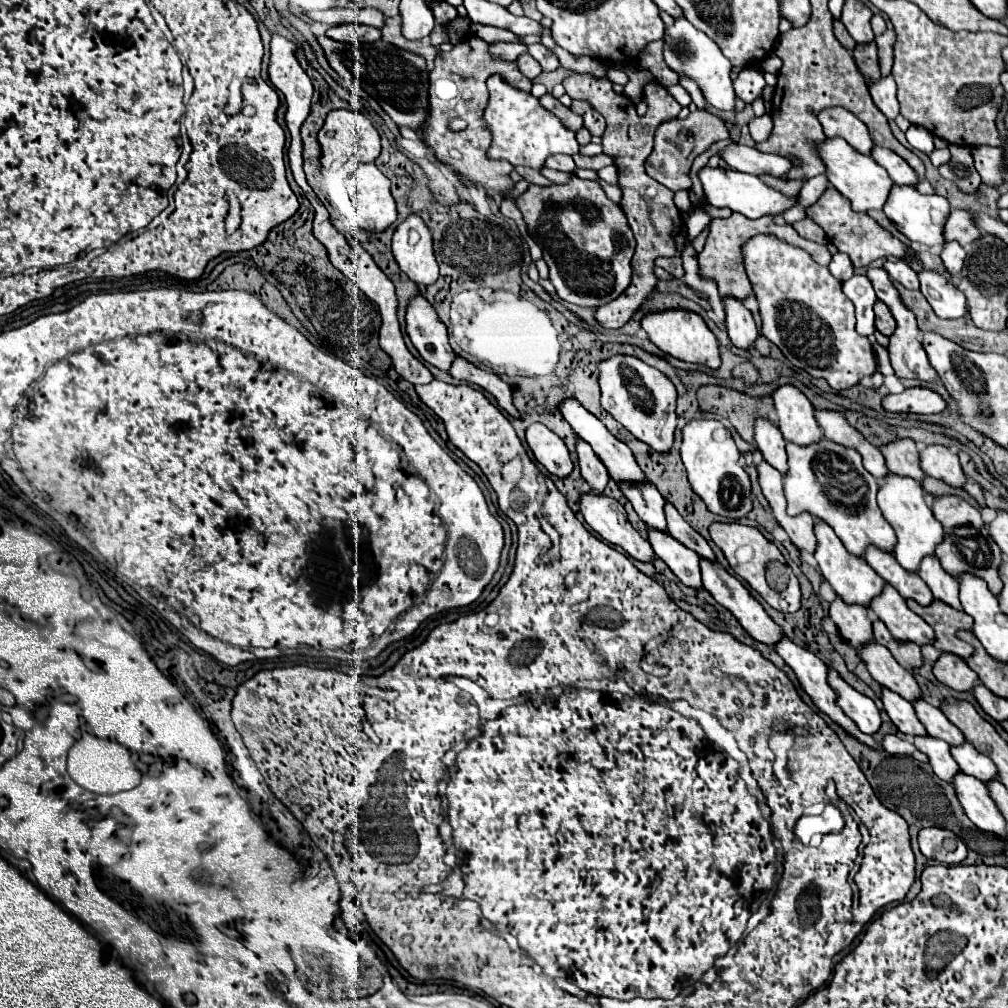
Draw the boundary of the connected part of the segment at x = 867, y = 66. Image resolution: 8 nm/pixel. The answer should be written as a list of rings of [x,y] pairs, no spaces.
[[[869,42],[869,44],[857,44],[853,50],[853,58],[859,66],[859,70],[863,72],[865,80],[877,80],[879,74],[879,56],[877,56],[877,44]]]

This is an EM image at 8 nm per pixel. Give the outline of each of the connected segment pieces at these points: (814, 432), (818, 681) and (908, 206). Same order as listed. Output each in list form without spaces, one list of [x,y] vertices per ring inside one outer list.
[[[783,384],[773,392],[777,410],[777,426],[785,440],[807,446],[821,440],[819,424],[813,416],[813,406],[807,396],[793,384]]]
[[[787,636],[781,642],[777,642],[775,652],[793,668],[803,690],[813,698],[813,702],[817,704],[817,708],[821,712],[831,716],[831,720],[841,724],[859,742],[863,742],[867,746],[877,746],[877,742],[871,736],[861,734],[861,730],[857,730],[855,722],[849,720],[843,714],[843,710],[835,704],[837,696],[833,694],[833,688],[827,684],[827,666],[825,666],[825,662],[821,662],[821,658],[817,658],[813,652],[797,646]]]
[[[895,184],[883,206],[883,212],[897,226],[897,230],[901,234],[905,234],[911,242],[919,242],[925,246],[943,246],[945,244],[945,222],[951,212],[951,206],[943,196],[923,196],[915,190],[915,186],[897,186]]]

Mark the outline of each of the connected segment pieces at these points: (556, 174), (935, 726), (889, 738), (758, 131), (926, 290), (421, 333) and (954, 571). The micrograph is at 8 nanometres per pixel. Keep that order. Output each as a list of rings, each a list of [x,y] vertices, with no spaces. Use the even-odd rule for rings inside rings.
[[[541,168],[541,174],[547,176],[553,184],[565,184],[569,178],[573,178],[573,172],[561,172],[561,170],[551,170],[551,168]]]
[[[915,698],[913,708],[915,708],[917,718],[921,720],[921,724],[927,728],[927,732],[931,736],[945,740],[947,744],[961,744],[963,742],[961,730],[953,722],[949,722],[947,716],[941,714],[939,708],[931,706],[925,698]]]
[[[885,734],[883,736],[883,748],[889,752],[889,754],[903,754],[903,756],[913,756],[913,758],[917,758],[917,760],[921,760],[921,762],[927,762],[927,758],[911,744],[911,742],[907,742],[907,740],[901,740],[901,738],[897,738],[895,734]]]
[[[763,114],[763,116],[755,116],[751,122],[749,122],[749,132],[751,132],[751,138],[755,142],[765,142],[769,140],[771,136],[771,130],[773,130],[773,122],[771,122],[771,116],[769,114]]]
[[[909,262],[909,266],[919,274],[921,294],[927,298],[927,302],[939,318],[967,316],[965,296],[959,290],[955,290],[943,276],[923,270],[919,262]]]
[[[421,294],[413,296],[407,304],[407,334],[413,346],[419,350],[421,358],[445,372],[455,358],[453,348],[447,340],[447,326],[441,322],[437,310]]]
[[[937,496],[933,500],[931,510],[933,510],[935,518],[941,522],[943,530],[945,530],[945,540],[935,550],[935,556],[939,558],[941,566],[955,578],[959,578],[961,572],[973,572],[989,584],[989,590],[993,594],[999,594],[1003,584],[997,576],[997,568],[1003,560],[1003,552],[995,544],[995,540],[989,536],[987,526],[981,520],[979,510],[973,508],[969,502],[961,500],[959,496]]]

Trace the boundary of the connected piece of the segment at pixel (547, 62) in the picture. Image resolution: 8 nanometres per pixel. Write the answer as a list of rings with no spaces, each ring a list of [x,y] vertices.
[[[541,42],[531,44],[531,46],[527,46],[527,48],[529,48],[529,54],[541,64],[543,72],[551,72],[551,70],[559,68],[559,58],[557,58],[547,46],[543,46]]]

